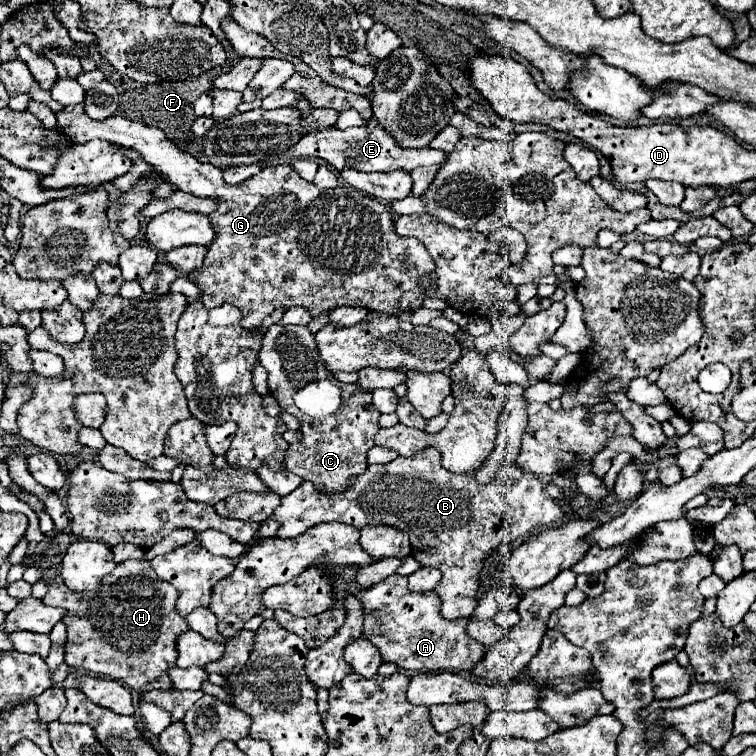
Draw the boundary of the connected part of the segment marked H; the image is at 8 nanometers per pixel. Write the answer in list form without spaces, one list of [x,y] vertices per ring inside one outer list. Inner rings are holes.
[[[124,560],[120,562],[108,576],[100,580],[100,586],[86,592],[70,592],[62,576],[56,574],[48,582],[48,594],[42,598],[48,606],[60,606],[66,610],[62,622],[66,624],[68,640],[64,644],[66,650],[66,664],[72,668],[80,668],[86,672],[94,672],[100,676],[108,676],[122,684],[128,684],[132,690],[146,694],[154,688],[170,688],[168,682],[168,668],[176,664],[176,636],[188,630],[186,620],[176,610],[178,590],[172,588],[170,582],[160,580],[148,560]]]

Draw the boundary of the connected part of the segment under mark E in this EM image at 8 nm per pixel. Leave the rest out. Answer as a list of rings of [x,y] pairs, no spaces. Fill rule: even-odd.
[[[360,126],[360,128],[328,128],[322,132],[310,132],[300,138],[290,150],[284,152],[286,158],[320,158],[326,160],[334,170],[340,168],[356,168],[360,172],[390,172],[390,170],[414,170],[416,166],[430,166],[430,164],[444,164],[446,154],[436,152],[432,148],[400,148],[396,140],[382,128],[382,126]]]

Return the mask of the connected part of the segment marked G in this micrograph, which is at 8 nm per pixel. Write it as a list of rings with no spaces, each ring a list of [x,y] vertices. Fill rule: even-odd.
[[[82,104],[64,106],[58,114],[58,128],[78,144],[90,142],[94,138],[110,140],[112,144],[120,144],[138,152],[150,166],[168,176],[168,182],[182,192],[214,198],[222,208],[212,212],[212,226],[216,230],[214,242],[207,246],[202,268],[188,274],[188,280],[194,282],[202,296],[202,304],[206,308],[216,308],[224,302],[236,306],[244,318],[242,326],[246,330],[258,328],[262,320],[280,306],[306,306],[312,316],[318,312],[326,312],[338,306],[362,306],[368,310],[384,312],[390,316],[398,316],[400,312],[414,312],[422,306],[426,298],[426,290],[420,286],[422,276],[434,274],[434,260],[426,252],[424,244],[416,238],[396,236],[392,228],[392,214],[380,202],[372,202],[374,198],[362,194],[360,190],[338,186],[334,190],[320,190],[314,182],[306,182],[298,176],[292,164],[266,166],[260,174],[250,180],[230,186],[222,180],[222,170],[212,168],[212,164],[200,164],[188,152],[182,152],[162,130],[154,126],[146,126],[140,122],[126,120],[122,116],[110,116],[106,120],[92,120]]]

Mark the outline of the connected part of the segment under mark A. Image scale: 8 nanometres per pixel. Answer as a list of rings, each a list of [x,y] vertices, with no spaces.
[[[346,566],[342,578],[350,580],[350,592],[364,606],[364,638],[376,644],[384,662],[394,662],[408,672],[444,672],[472,670],[484,656],[486,648],[466,634],[468,618],[444,620],[440,616],[440,600],[436,592],[408,592],[406,576],[392,574],[390,578],[360,592],[354,578],[358,568]]]

